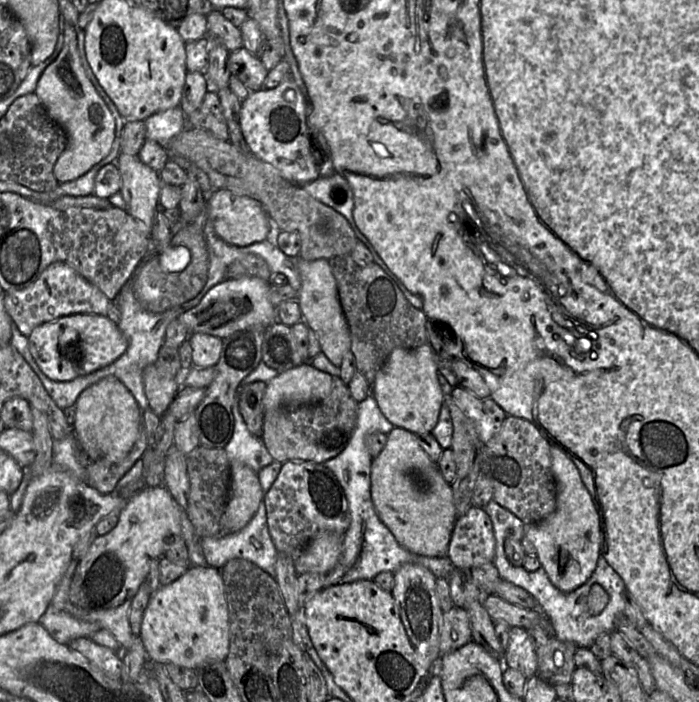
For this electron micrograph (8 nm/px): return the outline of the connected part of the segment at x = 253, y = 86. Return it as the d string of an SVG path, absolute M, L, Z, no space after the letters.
M244 47L230 53L230 71L250 91L264 88L268 70L263 66L260 58L250 53Z

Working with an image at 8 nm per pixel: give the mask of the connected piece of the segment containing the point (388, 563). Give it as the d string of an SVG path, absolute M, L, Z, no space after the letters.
M371 395L358 403L357 422L345 449L323 464L333 472L342 486L351 515L351 523L344 534L342 555L333 570L326 574L323 588L358 580L373 580L383 571L397 571L407 563L420 564L429 569L436 578L446 578L455 568L447 557L425 557L409 552L396 541L391 531L378 517L371 498L371 463L373 458L365 446L365 438L373 432L388 434L393 428Z

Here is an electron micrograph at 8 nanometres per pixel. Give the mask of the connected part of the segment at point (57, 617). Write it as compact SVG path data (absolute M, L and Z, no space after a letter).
M54 606L48 607L39 623L58 643L68 645L77 638L90 638L101 627L97 623L80 620Z

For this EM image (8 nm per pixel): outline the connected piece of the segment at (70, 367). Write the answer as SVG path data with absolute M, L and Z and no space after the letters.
M73 314L35 327L28 345L45 376L53 381L70 381L112 364L124 354L128 343L118 324L107 316Z

